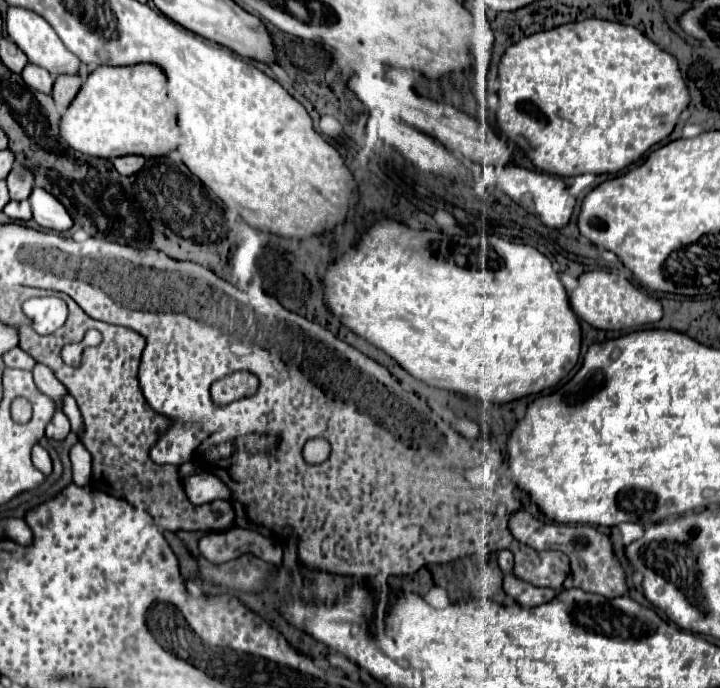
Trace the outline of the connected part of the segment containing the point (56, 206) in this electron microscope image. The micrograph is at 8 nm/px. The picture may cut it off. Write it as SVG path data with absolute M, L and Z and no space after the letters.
M34 186L28 200L32 206L32 220L42 228L64 232L72 226L72 218L68 216L66 208L58 200L54 200L54 196L50 196L46 190Z

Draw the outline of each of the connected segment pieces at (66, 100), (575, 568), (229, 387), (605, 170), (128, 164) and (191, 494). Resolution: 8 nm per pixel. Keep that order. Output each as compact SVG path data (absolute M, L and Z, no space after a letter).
M62 74L62 76L56 76L54 88L52 88L52 98L58 104L58 110L60 112L64 108L68 108L68 104L72 102L72 98L80 90L80 86L82 86L82 80L80 80L78 74Z
M514 512L510 522L508 522L508 528L518 542L534 546L534 550L560 550L560 552L568 554L570 576L568 576L568 582L564 582L562 588L582 588L586 592L600 594L600 596L606 596L606 598L622 596L626 592L624 570L614 560L610 538L606 534L594 530L592 526L554 524L554 522L538 520L532 514L526 514L526 512Z
M234 372L212 384L212 400L216 404L230 404L234 400L254 394L258 388L258 378L250 372Z
M586 18L586 20L580 20L580 22L568 22L568 24L556 26L552 30L536 32L532 36L526 36L522 40L518 40L516 44L506 48L506 52L502 54L496 70L498 70L496 126L500 128L504 138L508 142L516 144L538 170L548 172L552 176L560 176L560 178L570 178L570 176L578 176L578 174L586 174L586 172L592 172L592 174L616 174L618 170L630 166L632 162L636 162L640 156L644 156L654 144L664 140L674 130L680 112L690 102L690 94L688 94L686 84L684 84L682 76L680 76L678 62L674 60L674 56L660 50L654 42L650 42L634 26L624 26L620 22L608 22L608 20L598 20L598 18Z
M122 156L114 160L114 168L122 174L122 176L130 176L134 172L138 172L144 166L144 158L142 156Z
M195 474L183 479L186 496L192 504L206 504L216 498L228 498L228 488L212 474Z

